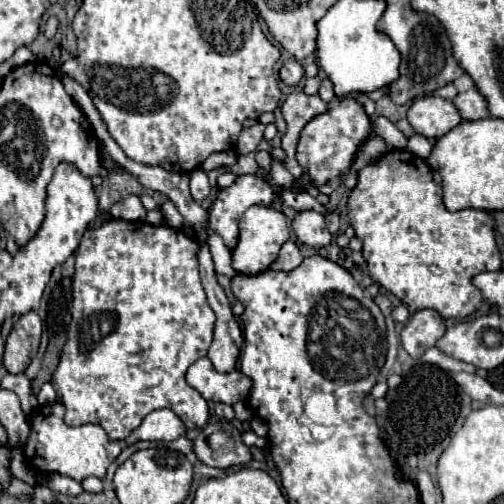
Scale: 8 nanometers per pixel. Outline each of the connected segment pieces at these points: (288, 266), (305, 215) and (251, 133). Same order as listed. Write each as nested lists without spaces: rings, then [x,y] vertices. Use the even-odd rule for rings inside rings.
[[[285,242],[281,252],[279,252],[279,262],[275,262],[275,266],[271,266],[271,270],[293,270],[303,262],[303,256],[299,252],[299,246],[295,242]]]
[[[303,210],[293,218],[291,224],[297,240],[301,244],[313,246],[313,248],[323,248],[331,242],[331,232],[325,228],[325,218],[323,214],[315,210]]]
[[[257,122],[253,128],[245,128],[243,134],[239,136],[239,142],[237,142],[235,152],[239,156],[245,156],[249,152],[255,152],[257,146],[261,144],[261,140],[263,140],[263,130],[265,130],[265,126],[261,122]]]

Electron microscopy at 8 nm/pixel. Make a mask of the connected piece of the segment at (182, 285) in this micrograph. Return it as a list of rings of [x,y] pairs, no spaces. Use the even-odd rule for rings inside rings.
[[[115,218],[99,228],[89,228],[75,252],[71,324],[61,362],[51,380],[67,408],[65,424],[93,422],[103,426],[111,440],[123,440],[149,412],[169,408],[189,430],[201,430],[207,424],[209,408],[201,394],[187,386],[185,372],[195,360],[207,356],[213,324],[215,314],[201,286],[197,242],[191,236],[163,224],[151,226]]]

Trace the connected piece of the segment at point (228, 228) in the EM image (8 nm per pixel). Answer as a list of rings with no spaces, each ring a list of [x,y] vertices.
[[[239,176],[229,188],[223,188],[217,194],[211,208],[211,228],[223,238],[227,248],[233,248],[237,244],[237,224],[243,212],[253,204],[269,206],[277,192],[279,186],[259,182],[259,176]]]

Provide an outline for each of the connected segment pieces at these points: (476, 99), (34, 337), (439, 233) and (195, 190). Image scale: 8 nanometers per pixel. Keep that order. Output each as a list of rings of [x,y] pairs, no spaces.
[[[471,88],[463,94],[457,94],[457,98],[453,102],[455,102],[463,120],[483,120],[489,116],[487,100],[479,94],[477,88]]]
[[[37,312],[23,314],[15,324],[5,344],[3,368],[9,374],[21,374],[31,364],[33,354],[39,350],[41,340],[41,320]]]
[[[391,150],[387,154],[383,154],[379,160],[373,160],[369,164],[365,164],[359,172],[357,172],[357,186],[351,190],[349,198],[347,198],[347,208],[349,208],[349,222],[355,230],[355,236],[363,242],[363,258],[367,262],[367,272],[369,276],[373,278],[375,284],[383,286],[387,292],[391,292],[393,296],[397,296],[407,308],[411,314],[419,312],[419,310],[425,310],[425,308],[431,308],[435,312],[441,314],[443,320],[465,320],[469,316],[473,316],[481,306],[483,306],[483,294],[473,286],[473,276],[479,274],[479,272],[497,272],[501,270],[501,252],[499,252],[499,246],[497,246],[497,240],[495,240],[495,228],[497,228],[497,222],[495,218],[485,212],[485,210],[459,210],[459,212],[449,212],[443,202],[441,202],[441,186],[433,182],[433,176],[431,176],[431,168],[429,164],[415,156],[413,152],[409,150]]]
[[[199,168],[199,170],[193,170],[191,172],[191,196],[197,200],[197,202],[203,202],[207,200],[211,194],[211,186],[209,186],[209,178],[207,174]]]

